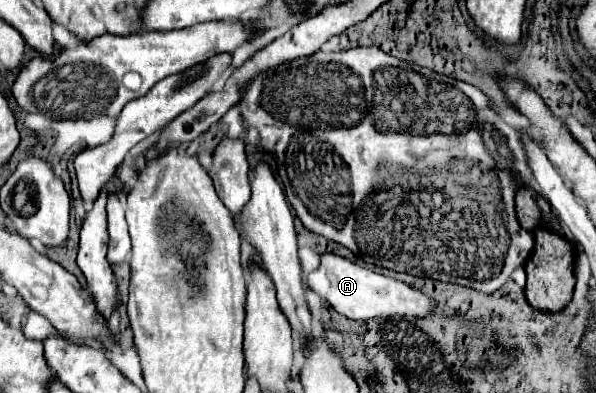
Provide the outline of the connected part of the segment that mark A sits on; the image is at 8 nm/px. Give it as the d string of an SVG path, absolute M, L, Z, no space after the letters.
M327 253L321 257L321 265L315 273L309 275L309 287L323 295L323 299L327 299L337 313L355 319L355 321L385 321L391 317L415 317L415 319L423 319L427 315L431 315L437 307L437 301L425 293L421 293L419 289L409 287L403 281L379 275L371 269L365 269L357 263L351 263L339 255Z

